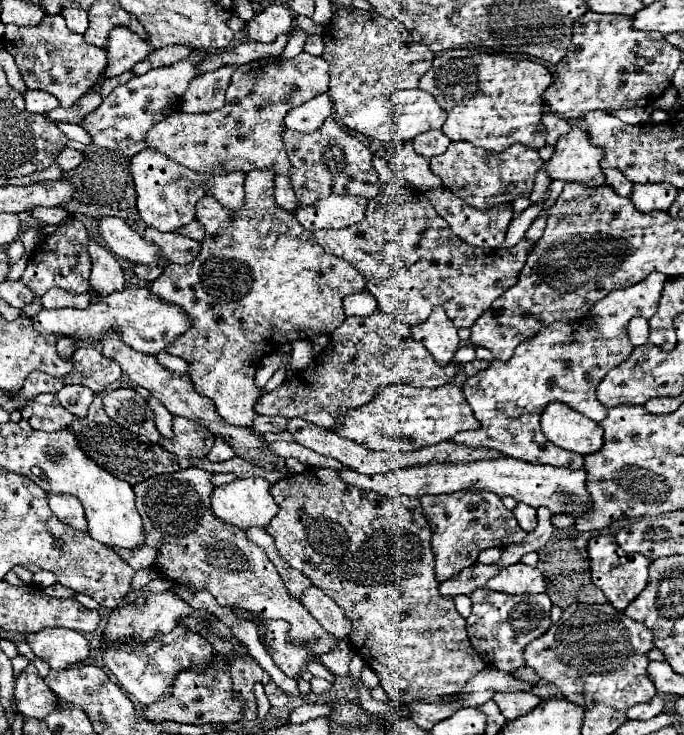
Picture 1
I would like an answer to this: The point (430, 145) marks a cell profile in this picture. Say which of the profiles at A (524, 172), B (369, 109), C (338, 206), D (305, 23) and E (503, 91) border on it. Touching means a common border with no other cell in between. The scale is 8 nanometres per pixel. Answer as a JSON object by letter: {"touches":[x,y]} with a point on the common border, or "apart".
{"A":{"touches":[441,153]},"B":"apart","C":"apart","D":"apart","E":{"touches":[445,135]}}

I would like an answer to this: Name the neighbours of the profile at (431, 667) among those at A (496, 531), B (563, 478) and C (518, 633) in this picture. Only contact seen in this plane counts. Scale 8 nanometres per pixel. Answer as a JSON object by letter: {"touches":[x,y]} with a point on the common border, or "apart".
{"A":{"touches":[430,540]},"B":{"touches":[374,491]},"C":{"touches":[472,646]}}

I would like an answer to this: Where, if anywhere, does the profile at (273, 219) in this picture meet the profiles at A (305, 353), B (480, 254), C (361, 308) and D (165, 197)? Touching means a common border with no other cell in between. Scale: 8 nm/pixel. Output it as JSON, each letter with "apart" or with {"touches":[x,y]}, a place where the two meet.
{"A":{"touches":[301,338]},"B":{"touches":[342,259]},"C":{"touches":[348,295]},"D":{"touches":[220,202]}}

